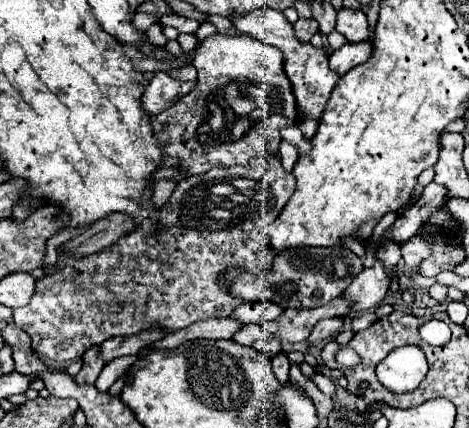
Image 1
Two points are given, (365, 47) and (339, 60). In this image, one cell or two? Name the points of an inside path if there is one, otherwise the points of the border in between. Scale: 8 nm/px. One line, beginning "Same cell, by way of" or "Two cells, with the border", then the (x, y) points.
Same cell, by way of (352, 52)

